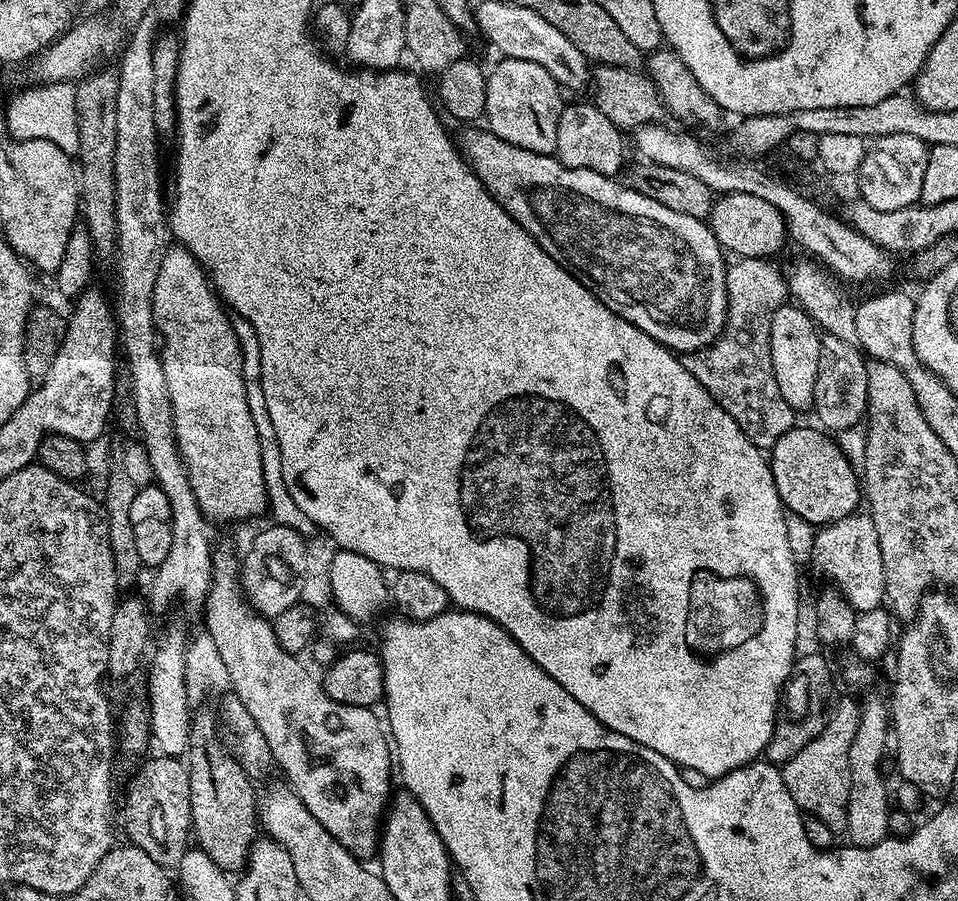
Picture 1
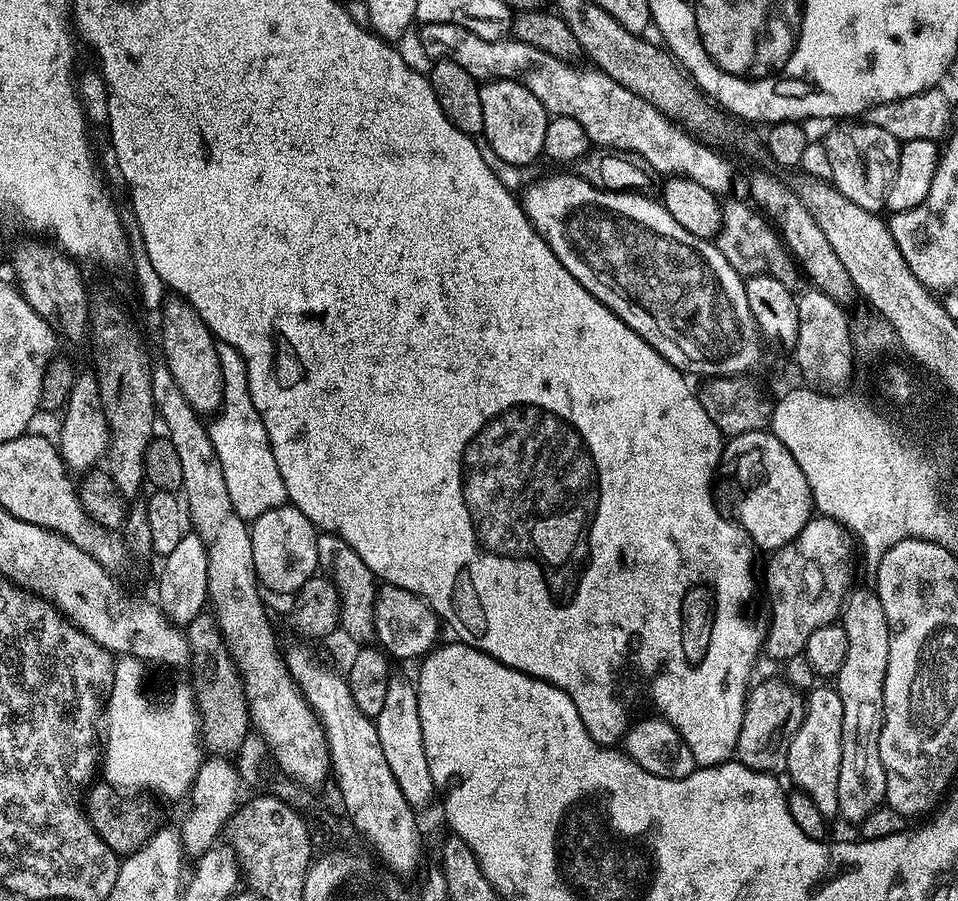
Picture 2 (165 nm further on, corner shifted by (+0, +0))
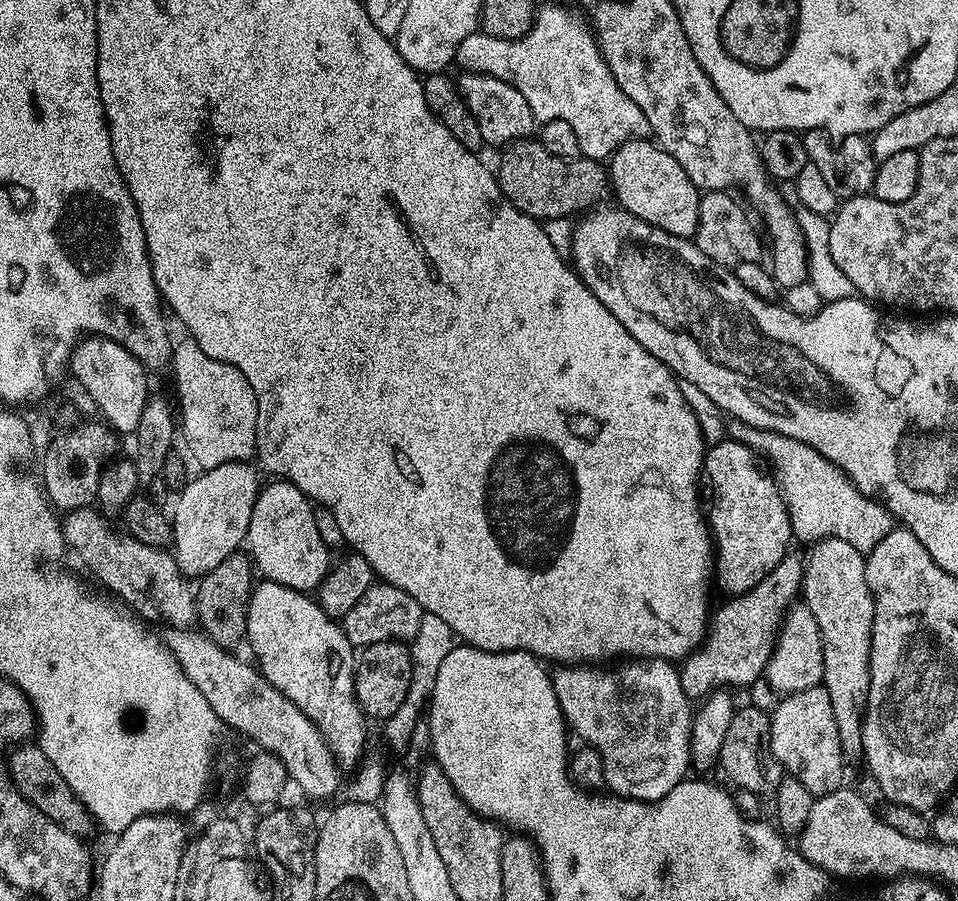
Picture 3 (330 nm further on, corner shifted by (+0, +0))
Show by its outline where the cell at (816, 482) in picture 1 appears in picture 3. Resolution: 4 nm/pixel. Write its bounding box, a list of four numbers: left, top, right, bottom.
[702,438,794,597]

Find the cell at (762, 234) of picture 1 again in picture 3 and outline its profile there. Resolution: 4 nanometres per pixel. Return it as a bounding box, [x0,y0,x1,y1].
[607,138,701,237]

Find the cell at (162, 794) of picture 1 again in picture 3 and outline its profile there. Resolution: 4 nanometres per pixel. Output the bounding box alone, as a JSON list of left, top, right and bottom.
[6,742,98,838]

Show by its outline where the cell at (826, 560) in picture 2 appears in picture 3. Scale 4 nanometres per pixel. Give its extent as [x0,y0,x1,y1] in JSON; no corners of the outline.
[679,554,804,702]

